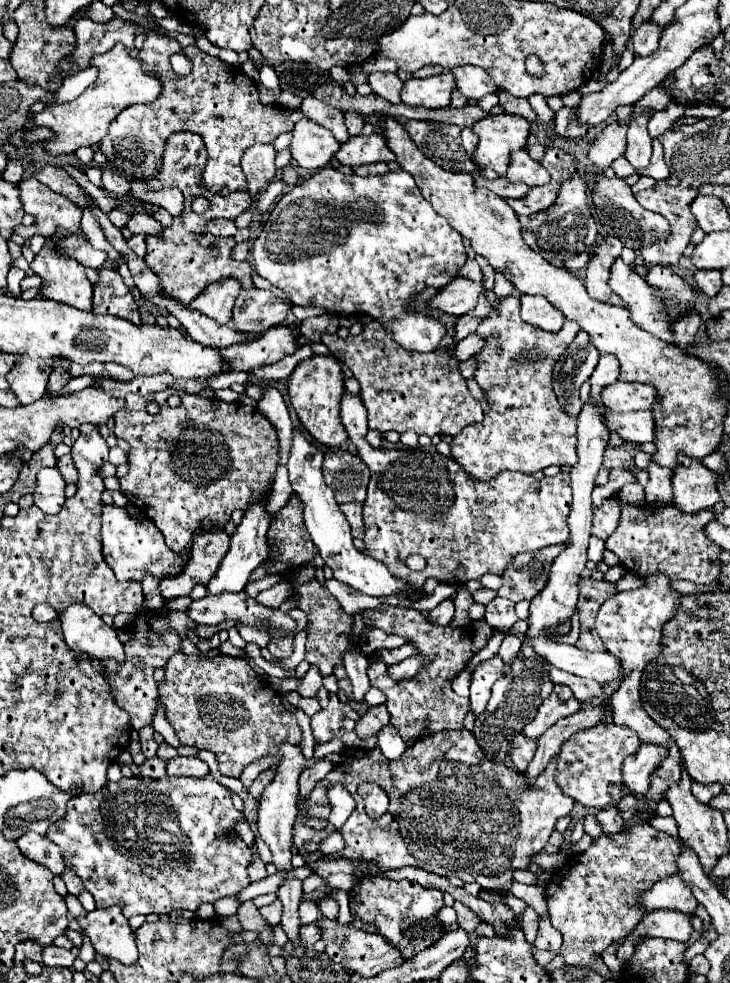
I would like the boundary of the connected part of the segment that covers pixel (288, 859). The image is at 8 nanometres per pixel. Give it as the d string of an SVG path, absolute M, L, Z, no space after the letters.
M332 739L328 743L322 743L320 747L316 747L316 753L312 759L304 759L304 755L300 753L300 749L296 745L280 745L280 753L282 753L282 761L276 767L276 777L274 783L268 785L266 793L262 793L260 799L260 809L258 809L258 833L262 837L262 841L266 841L266 845L272 851L272 863L278 871L286 871L292 873L292 851L290 847L294 845L294 833L292 833L292 825L296 819L296 797L298 797L298 777L302 773L302 769L314 765L316 759L328 755L328 753L340 753L344 747L344 743L340 739Z

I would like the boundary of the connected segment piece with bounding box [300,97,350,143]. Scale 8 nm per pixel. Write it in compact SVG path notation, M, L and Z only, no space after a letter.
M304 99L302 105L300 105L300 113L312 121L316 121L318 125L326 127L332 131L332 135L340 141L340 143L346 143L350 141L350 135L348 135L348 129L344 125L344 113L338 111L336 107L330 107L318 99Z

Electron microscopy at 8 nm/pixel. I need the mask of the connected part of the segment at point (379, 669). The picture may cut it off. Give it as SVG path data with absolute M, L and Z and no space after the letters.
M378 605L376 609L366 609L362 613L366 627L382 629L390 635L400 635L408 643L416 645L416 655L426 657L426 663L418 669L412 679L396 681L388 673L388 665L374 653L374 661L368 667L370 685L378 687L386 695L386 707L390 713L390 725L396 727L402 739L412 745L424 735L432 735L438 731L462 731L464 717L470 709L466 697L460 697L452 691L452 679L466 667L466 663L474 655L474 639L468 635L464 627L454 625L432 625L420 611L396 607L396 605Z

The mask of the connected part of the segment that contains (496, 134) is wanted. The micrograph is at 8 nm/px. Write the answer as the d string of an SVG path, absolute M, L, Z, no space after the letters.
M488 115L474 123L474 133L480 137L474 151L474 163L478 167L494 169L500 177L506 175L510 165L510 153L526 145L530 123L520 115Z

